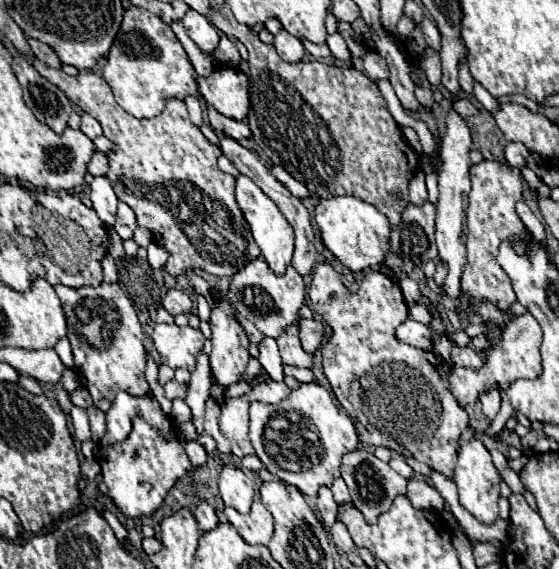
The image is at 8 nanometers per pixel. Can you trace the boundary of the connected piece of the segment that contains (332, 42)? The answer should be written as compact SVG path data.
M338 32L329 35L326 43L335 58L342 61L347 61L351 58L351 53L349 52L346 42Z

